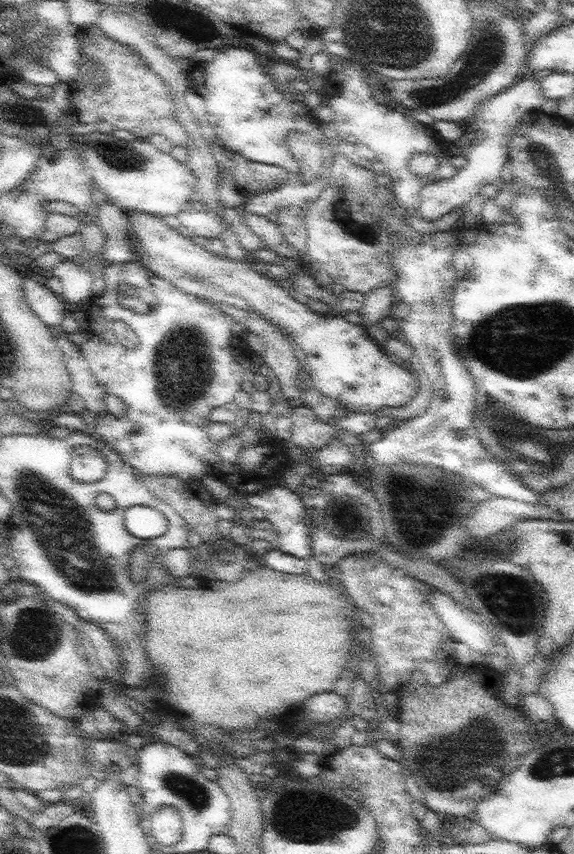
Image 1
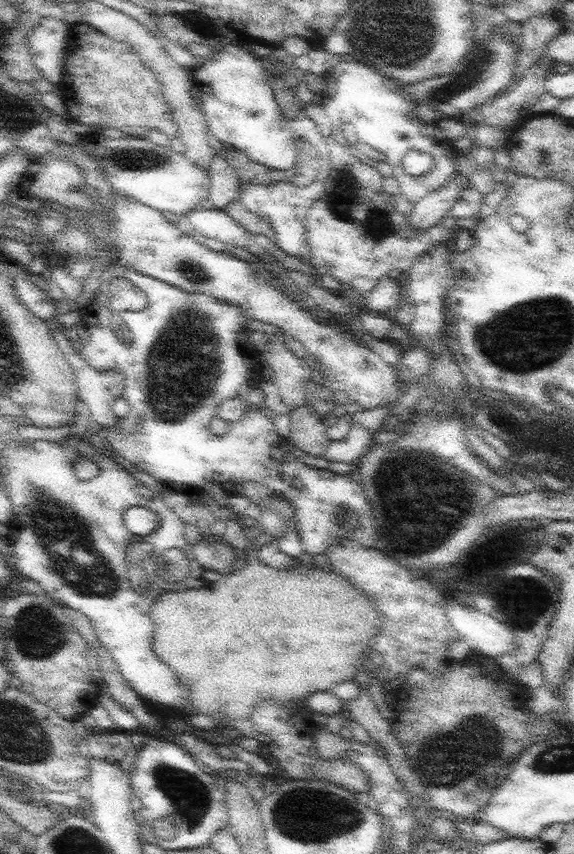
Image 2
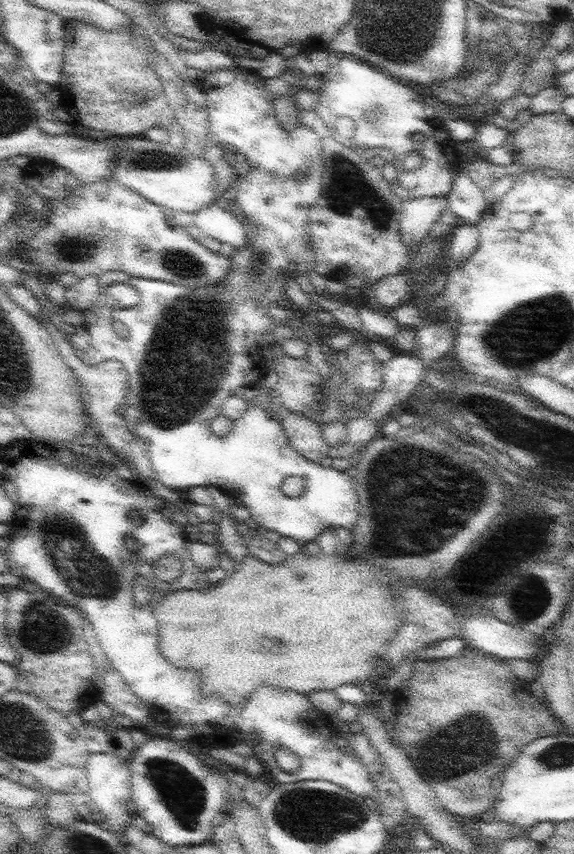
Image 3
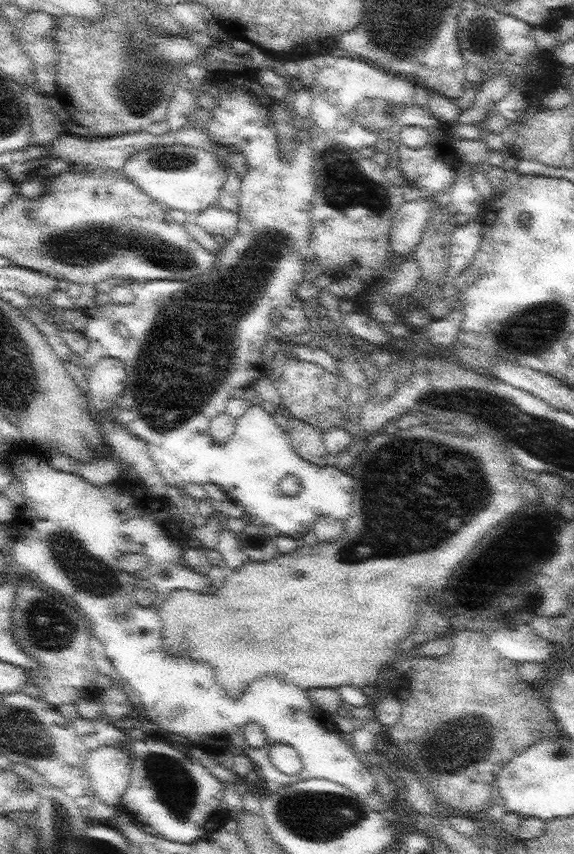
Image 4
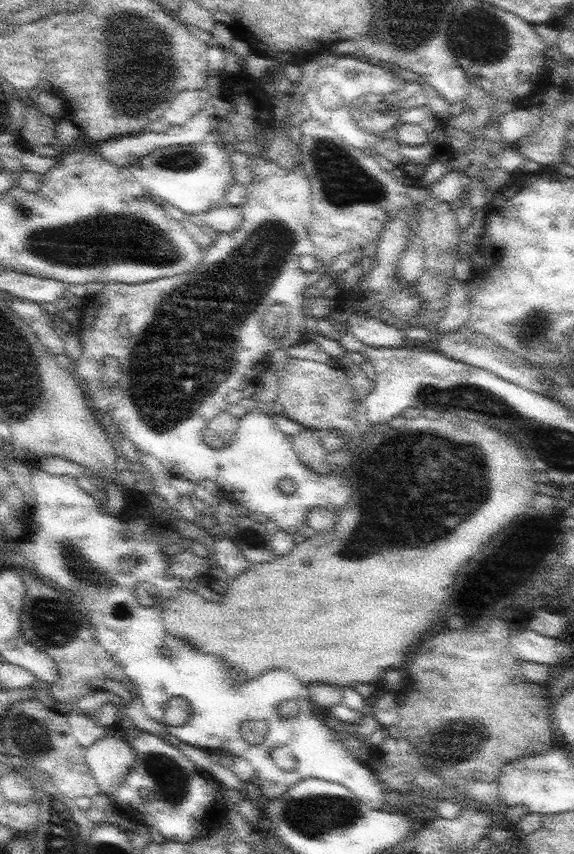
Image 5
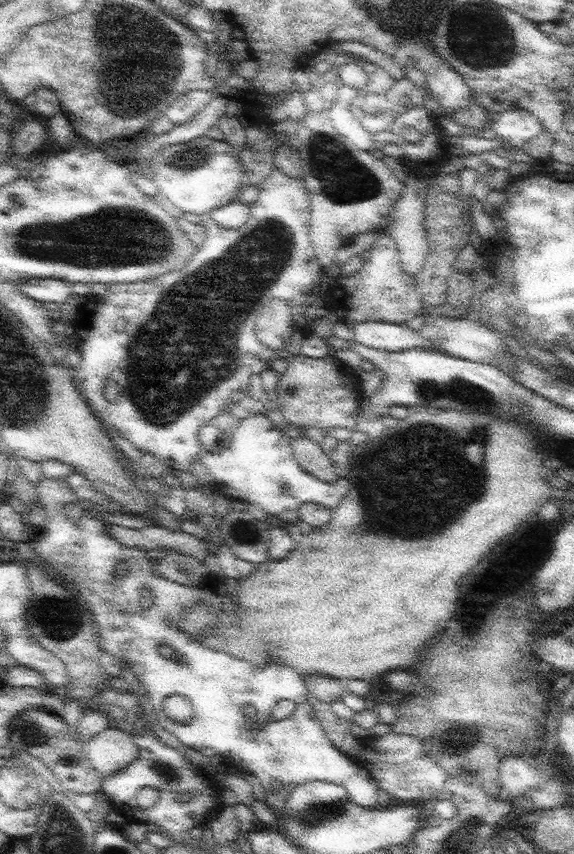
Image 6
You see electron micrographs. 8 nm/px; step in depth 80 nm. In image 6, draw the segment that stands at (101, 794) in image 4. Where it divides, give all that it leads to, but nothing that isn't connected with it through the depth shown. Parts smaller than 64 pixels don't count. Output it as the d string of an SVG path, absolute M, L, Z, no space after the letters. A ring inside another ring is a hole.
M106 727L90 742L83 743L83 747L102 780L119 770L130 768L139 755L132 734L117 727Z

